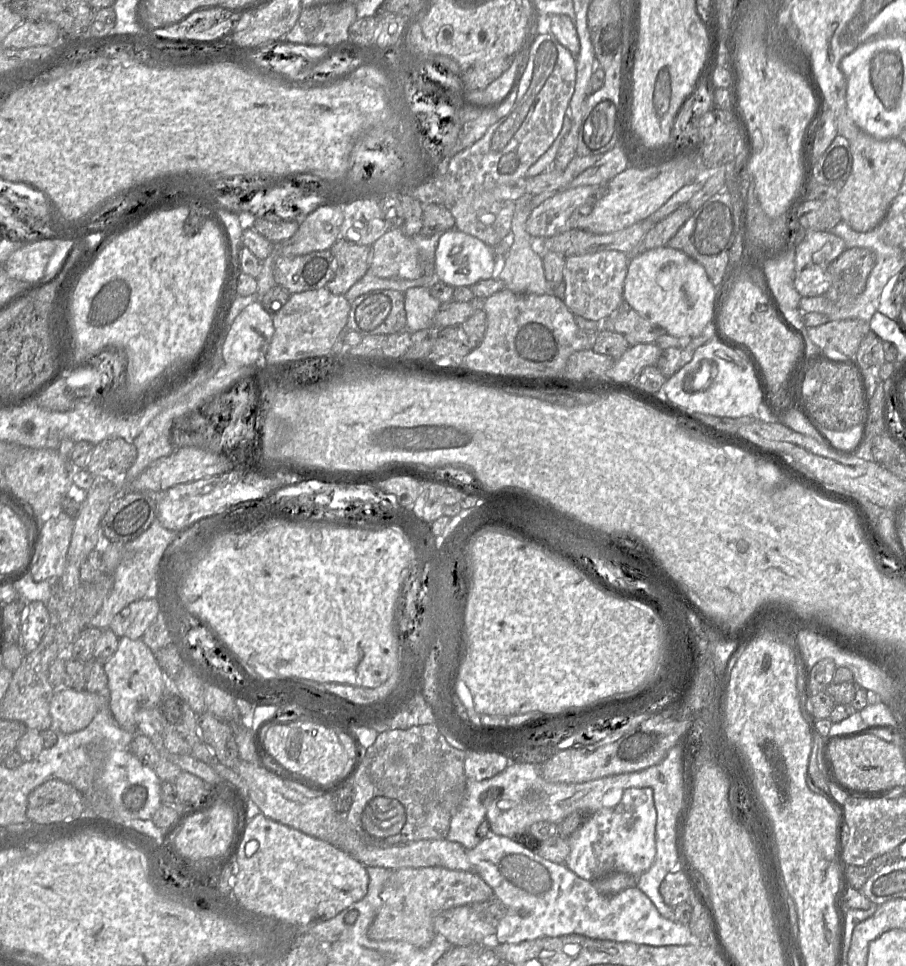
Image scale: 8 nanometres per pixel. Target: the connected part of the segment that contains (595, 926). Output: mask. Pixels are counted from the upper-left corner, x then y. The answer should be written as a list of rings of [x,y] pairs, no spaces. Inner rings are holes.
[[[492,831],[476,847],[467,850],[473,871],[491,887],[494,897],[506,908],[505,915],[496,924],[494,943],[519,944],[541,937],[561,937],[570,934],[582,935],[597,940],[631,942],[649,946],[700,945],[688,924],[664,918],[652,901],[638,888],[627,888],[613,896],[600,894],[593,881],[580,878],[566,864],[546,860],[514,839],[494,834]]]

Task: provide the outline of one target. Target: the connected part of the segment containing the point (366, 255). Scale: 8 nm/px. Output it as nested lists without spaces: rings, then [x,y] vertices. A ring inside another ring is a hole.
[[[339,238],[329,249],[335,257],[335,275],[326,284],[335,295],[344,295],[370,266],[370,247]]]

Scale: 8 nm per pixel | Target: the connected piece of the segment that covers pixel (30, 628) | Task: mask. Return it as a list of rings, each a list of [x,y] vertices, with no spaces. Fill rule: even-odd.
[[[33,601],[22,611],[21,646],[25,653],[34,651],[49,625],[46,604]]]

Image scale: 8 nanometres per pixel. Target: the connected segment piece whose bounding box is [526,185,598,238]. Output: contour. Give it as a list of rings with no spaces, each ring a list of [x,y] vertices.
[[[598,185],[580,186],[573,189],[558,190],[551,198],[532,209],[526,221],[526,230],[536,238],[548,238],[569,230],[569,217],[579,206],[586,203],[588,197],[594,193]]]

